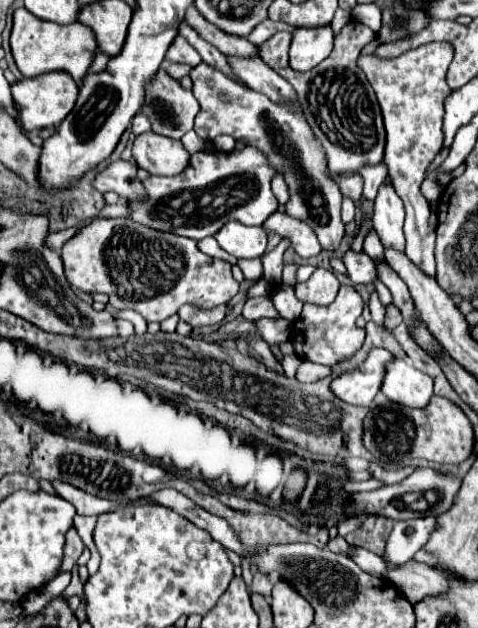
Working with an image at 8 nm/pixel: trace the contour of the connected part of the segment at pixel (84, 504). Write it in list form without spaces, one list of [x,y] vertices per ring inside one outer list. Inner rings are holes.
[[[59,480],[53,482],[53,488],[57,490],[57,494],[61,498],[65,498],[67,502],[71,502],[75,506],[77,514],[83,514],[83,516],[103,514],[103,512],[109,512],[109,508],[117,506],[117,502],[107,502],[103,498],[95,498],[93,494],[87,494],[83,490],[75,490],[75,486],[69,486],[69,484],[59,482]]]

